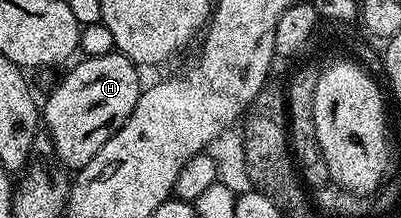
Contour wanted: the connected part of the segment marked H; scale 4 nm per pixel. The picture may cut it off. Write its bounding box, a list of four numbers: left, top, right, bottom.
[41,51,141,171]

